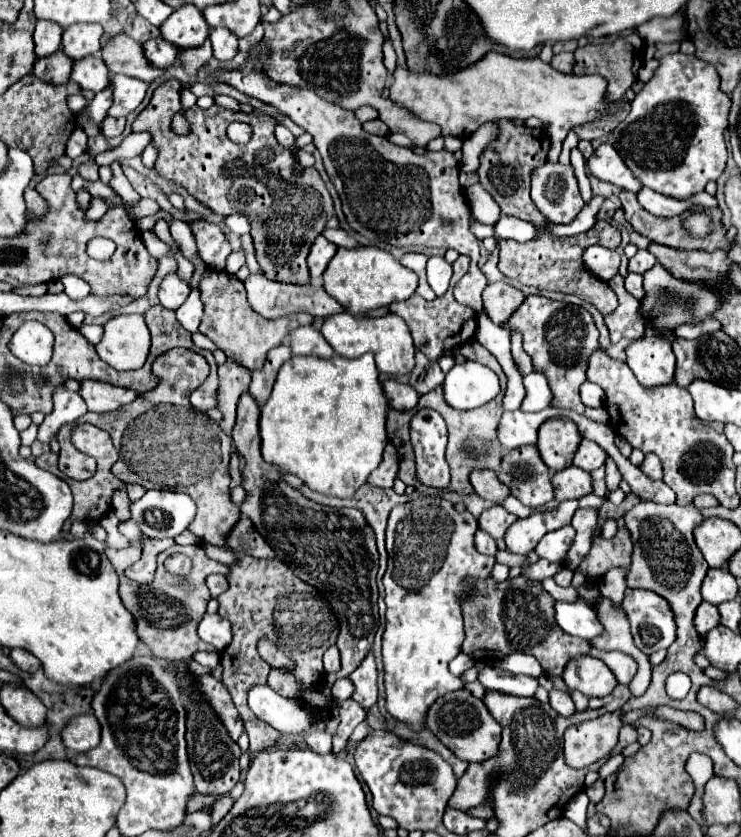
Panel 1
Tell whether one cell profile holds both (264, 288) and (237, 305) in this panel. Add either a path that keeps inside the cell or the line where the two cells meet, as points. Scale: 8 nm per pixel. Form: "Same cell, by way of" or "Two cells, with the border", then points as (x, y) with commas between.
Two cells, with the border (244, 282), (250, 307), (257, 311), (264, 319), (279, 319), (280, 317), (301, 312), (309, 313), (315, 318)

